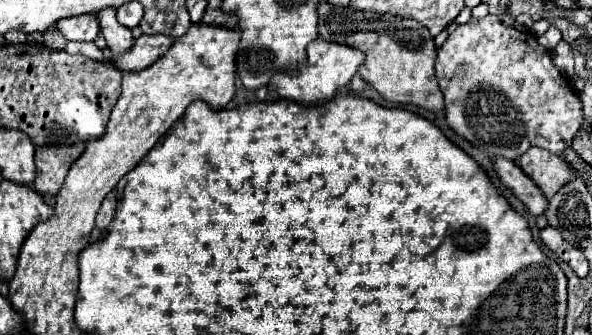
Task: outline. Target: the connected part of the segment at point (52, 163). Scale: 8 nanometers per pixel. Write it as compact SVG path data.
M85 143L75 145L41 145L35 153L37 163L37 179L33 181L33 189L37 193L57 195L61 189L65 175L71 163L83 153Z

